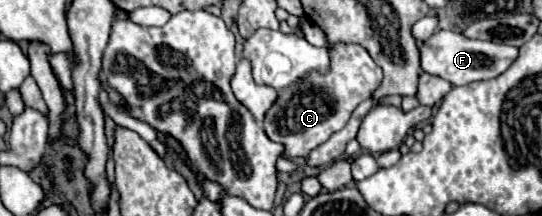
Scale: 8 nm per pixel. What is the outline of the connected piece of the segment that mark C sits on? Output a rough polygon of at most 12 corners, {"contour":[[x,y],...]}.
{"contour":[[329,44],[325,74],[283,88],[265,134],[307,156],[371,98],[383,72],[361,44]]}

